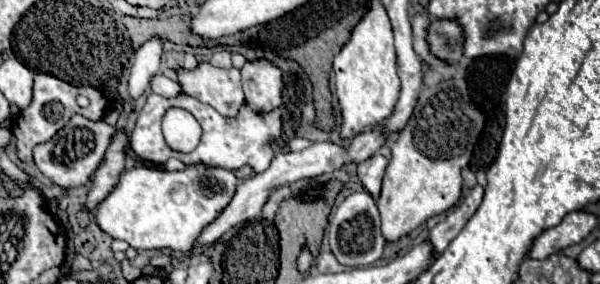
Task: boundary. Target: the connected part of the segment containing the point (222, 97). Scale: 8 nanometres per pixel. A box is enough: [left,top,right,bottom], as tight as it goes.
[178,63,244,117]

